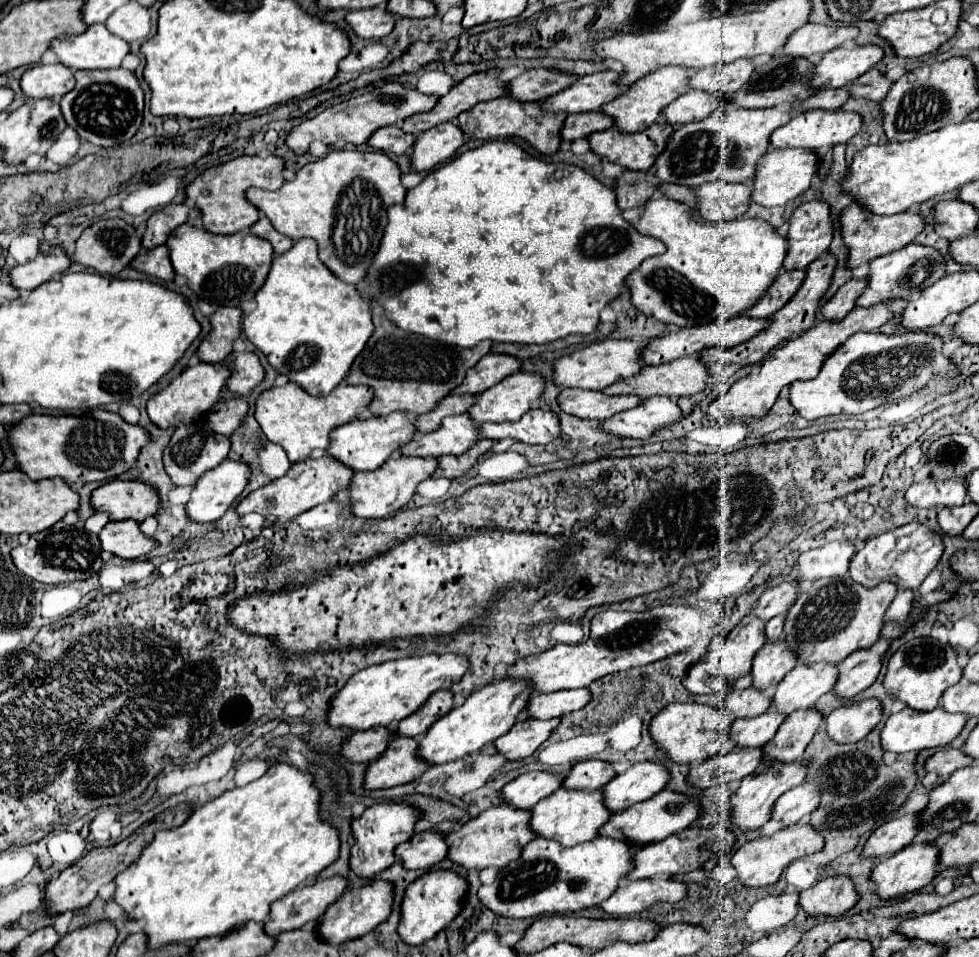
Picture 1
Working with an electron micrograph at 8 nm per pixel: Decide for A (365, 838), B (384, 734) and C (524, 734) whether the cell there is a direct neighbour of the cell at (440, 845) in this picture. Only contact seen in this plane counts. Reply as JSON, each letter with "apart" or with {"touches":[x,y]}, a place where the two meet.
{"A":{"touches":[400,843]},"B":"apart","C":"apart"}

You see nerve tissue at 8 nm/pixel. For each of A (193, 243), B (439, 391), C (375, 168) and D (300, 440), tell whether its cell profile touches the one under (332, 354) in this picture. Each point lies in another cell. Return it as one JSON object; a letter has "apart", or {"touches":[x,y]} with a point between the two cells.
{"A":{"touches":[265,278]},"B":{"touches":[366,341]},"C":{"touches":[324,263]},"D":{"touches":[313,394]}}

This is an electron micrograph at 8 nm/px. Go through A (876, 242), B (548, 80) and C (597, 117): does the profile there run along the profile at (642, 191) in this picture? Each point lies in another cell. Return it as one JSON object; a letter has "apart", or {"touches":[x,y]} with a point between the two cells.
{"A":"apart","B":"apart","C":"apart"}

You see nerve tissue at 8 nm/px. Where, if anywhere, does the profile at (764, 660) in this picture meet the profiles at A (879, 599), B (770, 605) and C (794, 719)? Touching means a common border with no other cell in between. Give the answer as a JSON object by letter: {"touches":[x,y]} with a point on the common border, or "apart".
{"A":{"touches":[791,649]},"B":"apart","C":"apart"}

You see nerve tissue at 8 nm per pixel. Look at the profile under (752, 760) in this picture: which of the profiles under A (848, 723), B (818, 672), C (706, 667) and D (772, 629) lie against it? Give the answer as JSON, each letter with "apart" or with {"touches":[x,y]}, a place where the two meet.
{"A":"apart","B":"apart","C":"apart","D":"apart"}

